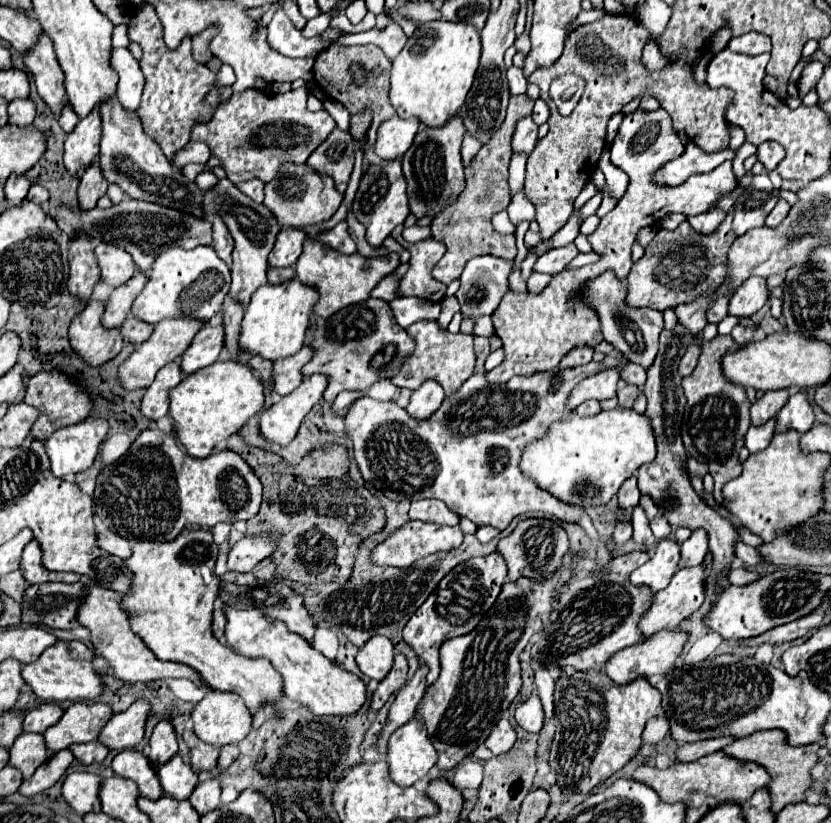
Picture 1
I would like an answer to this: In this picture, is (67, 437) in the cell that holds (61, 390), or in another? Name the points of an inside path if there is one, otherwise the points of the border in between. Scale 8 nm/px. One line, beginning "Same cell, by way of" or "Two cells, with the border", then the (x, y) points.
Two cells, with the border (43, 443), (55, 431), (59, 431), (60, 428), (73, 426), (74, 424), (79, 424), (80, 422), (89, 419)

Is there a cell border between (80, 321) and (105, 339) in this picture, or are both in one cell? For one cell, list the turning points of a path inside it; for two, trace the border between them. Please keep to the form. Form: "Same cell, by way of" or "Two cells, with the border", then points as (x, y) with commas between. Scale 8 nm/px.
Same cell, by way of (78, 328)

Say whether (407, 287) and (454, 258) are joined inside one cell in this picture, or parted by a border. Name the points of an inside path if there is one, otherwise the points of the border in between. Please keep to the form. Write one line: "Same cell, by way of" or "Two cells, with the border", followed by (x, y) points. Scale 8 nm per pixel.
Two cells, with the border (430, 238), (445, 244), (446, 253), (434, 266), (432, 274), (436, 280), (439, 280), (447, 287)

